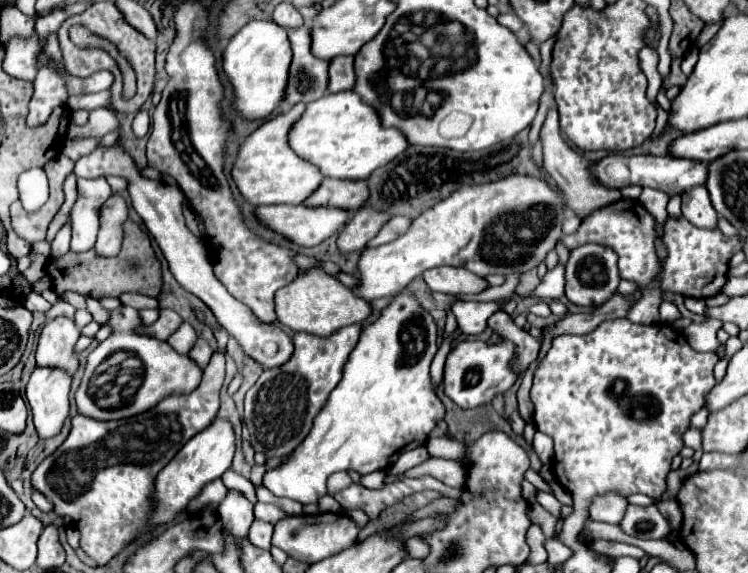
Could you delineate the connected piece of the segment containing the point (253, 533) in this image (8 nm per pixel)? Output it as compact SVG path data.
M255 520L253 528L249 530L249 542L263 550L271 550L271 534L273 534L273 524Z

